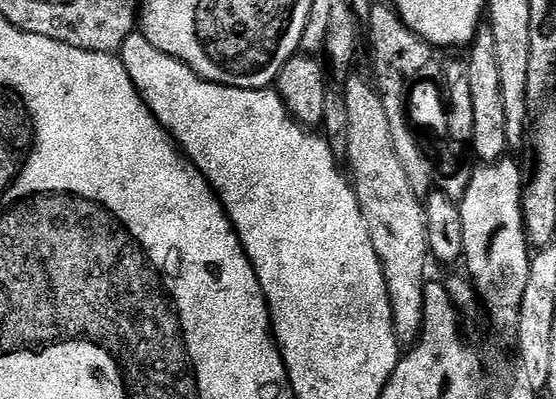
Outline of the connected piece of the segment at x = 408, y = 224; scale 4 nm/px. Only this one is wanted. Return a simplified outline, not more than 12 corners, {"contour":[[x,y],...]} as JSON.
{"contour":[[348,76],[346,154],[396,340],[424,328],[424,204],[373,80]]}

